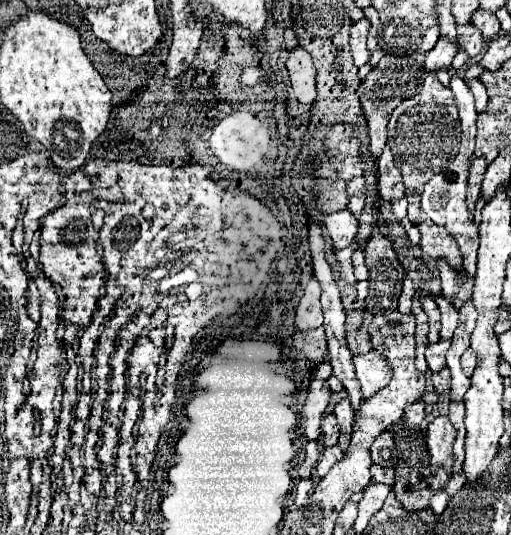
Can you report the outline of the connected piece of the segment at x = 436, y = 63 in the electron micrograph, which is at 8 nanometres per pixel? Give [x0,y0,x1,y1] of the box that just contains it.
[426,38,458,72]

